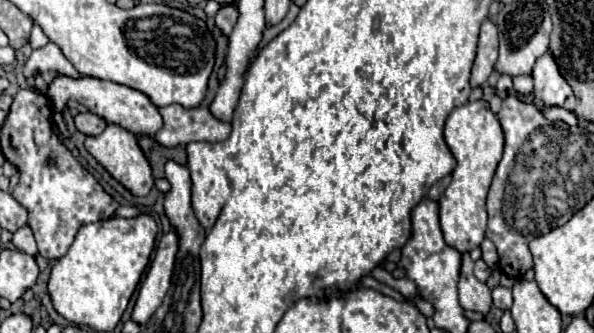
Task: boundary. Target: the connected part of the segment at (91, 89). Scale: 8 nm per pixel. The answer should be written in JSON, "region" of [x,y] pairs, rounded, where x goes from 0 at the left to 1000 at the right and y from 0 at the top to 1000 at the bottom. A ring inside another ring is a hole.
{"region":[[[98,228],[81,258],[77,282],[91,312],[91,330],[98,330],[98,336],[108,330],[114,300],[128,300],[128,306],[141,312],[152,336],[172,348],[182,372],[199,372],[229,408],[259,408],[276,378],[266,318],[259,318],[256,300],[242,276],[195,252],[195,246],[178,246],[178,240],[165,240],[165,234],[152,234],[152,228],[145,228],[145,234],[138,228],[135,240],[121,240],[114,228]]]}

